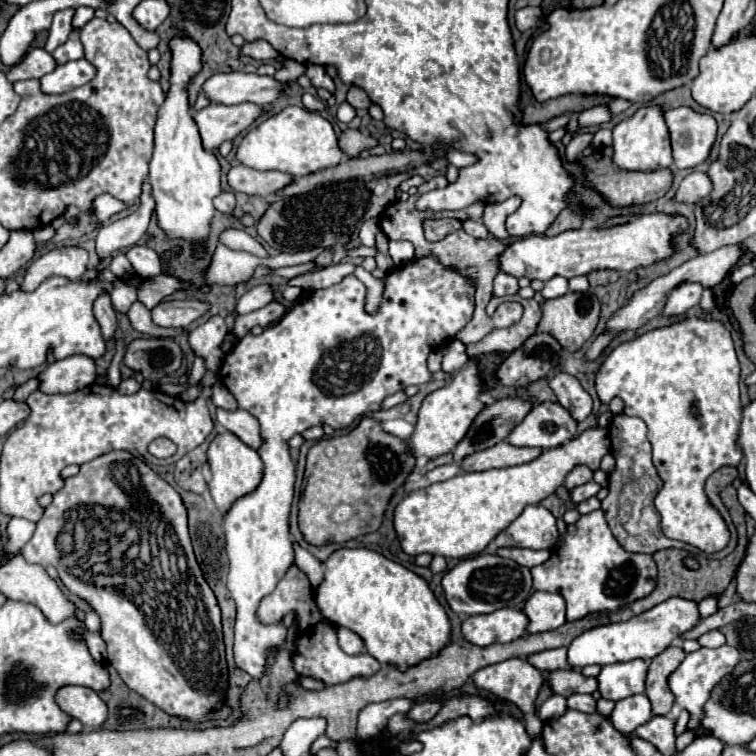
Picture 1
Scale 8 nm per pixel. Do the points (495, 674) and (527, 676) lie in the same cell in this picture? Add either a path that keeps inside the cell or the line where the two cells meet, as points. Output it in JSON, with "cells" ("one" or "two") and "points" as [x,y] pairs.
{"cells":"one","points":[[511,672]]}

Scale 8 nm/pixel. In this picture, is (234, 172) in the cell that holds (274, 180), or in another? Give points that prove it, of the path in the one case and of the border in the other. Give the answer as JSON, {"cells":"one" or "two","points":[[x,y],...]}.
{"cells":"one","points":[[254,173]]}

